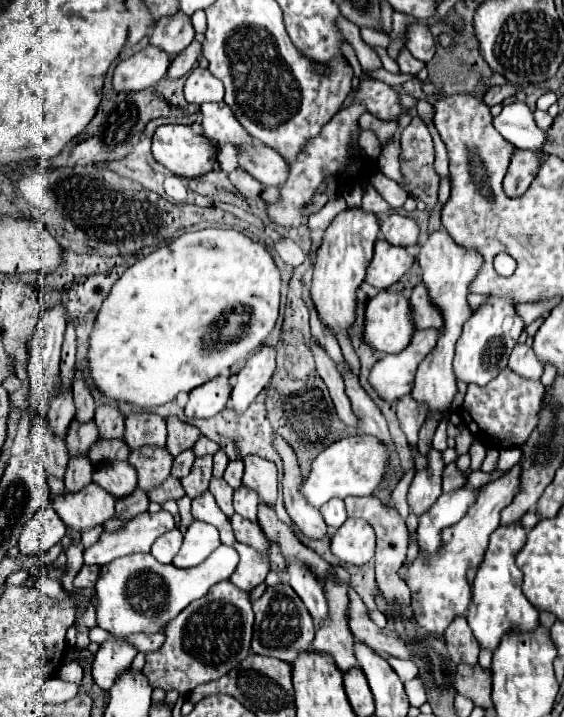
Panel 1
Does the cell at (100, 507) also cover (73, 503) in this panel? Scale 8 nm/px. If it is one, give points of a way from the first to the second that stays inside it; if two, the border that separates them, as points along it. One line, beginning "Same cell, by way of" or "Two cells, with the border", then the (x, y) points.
Same cell, by way of (92, 508)

